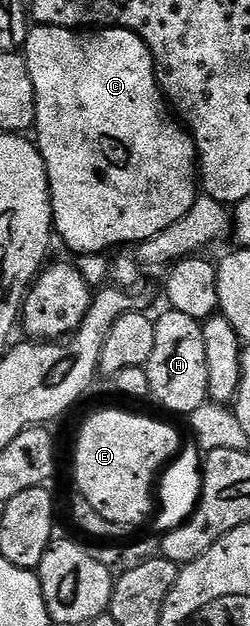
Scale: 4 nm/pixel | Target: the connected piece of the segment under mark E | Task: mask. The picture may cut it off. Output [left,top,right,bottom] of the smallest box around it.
[74,410,179,528]

